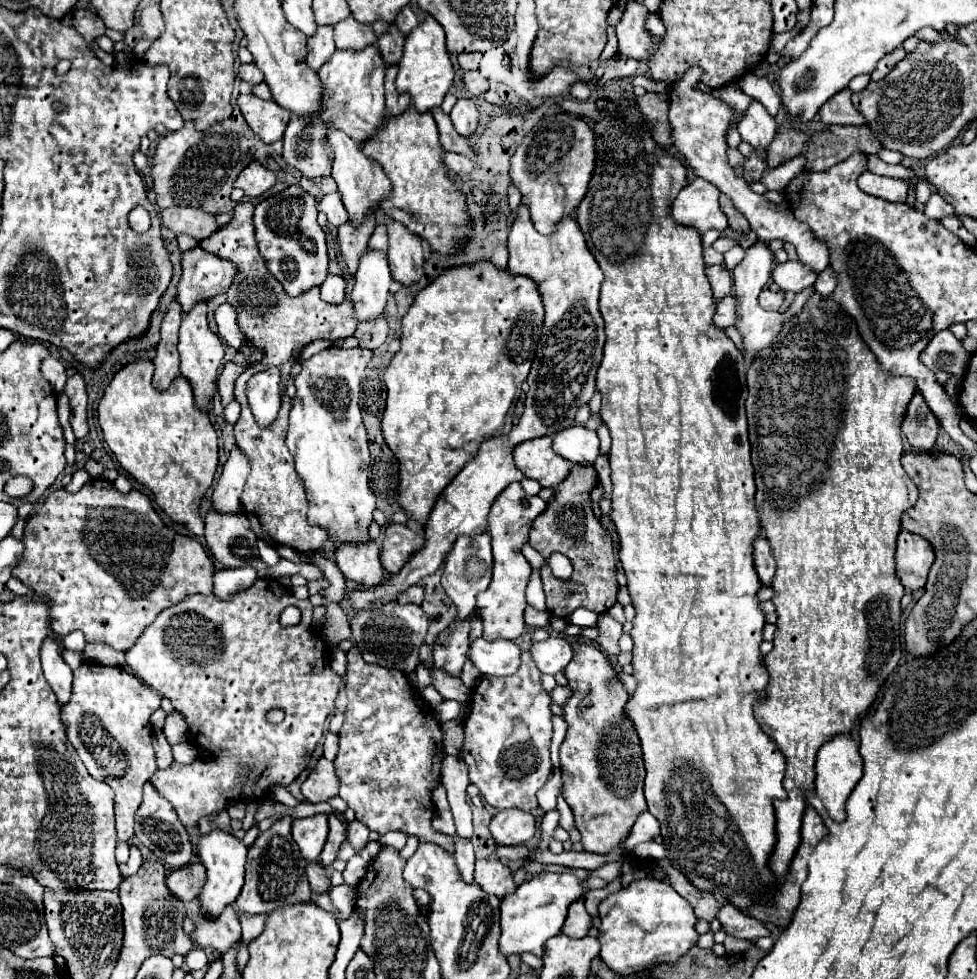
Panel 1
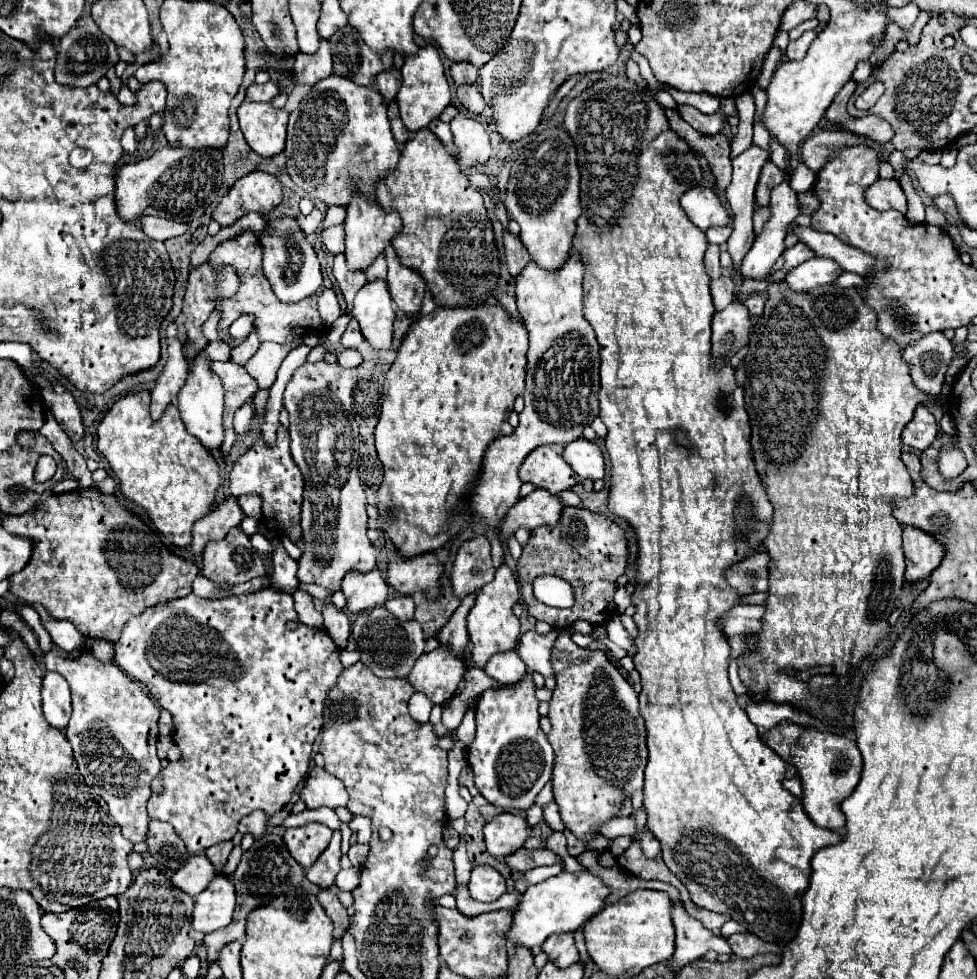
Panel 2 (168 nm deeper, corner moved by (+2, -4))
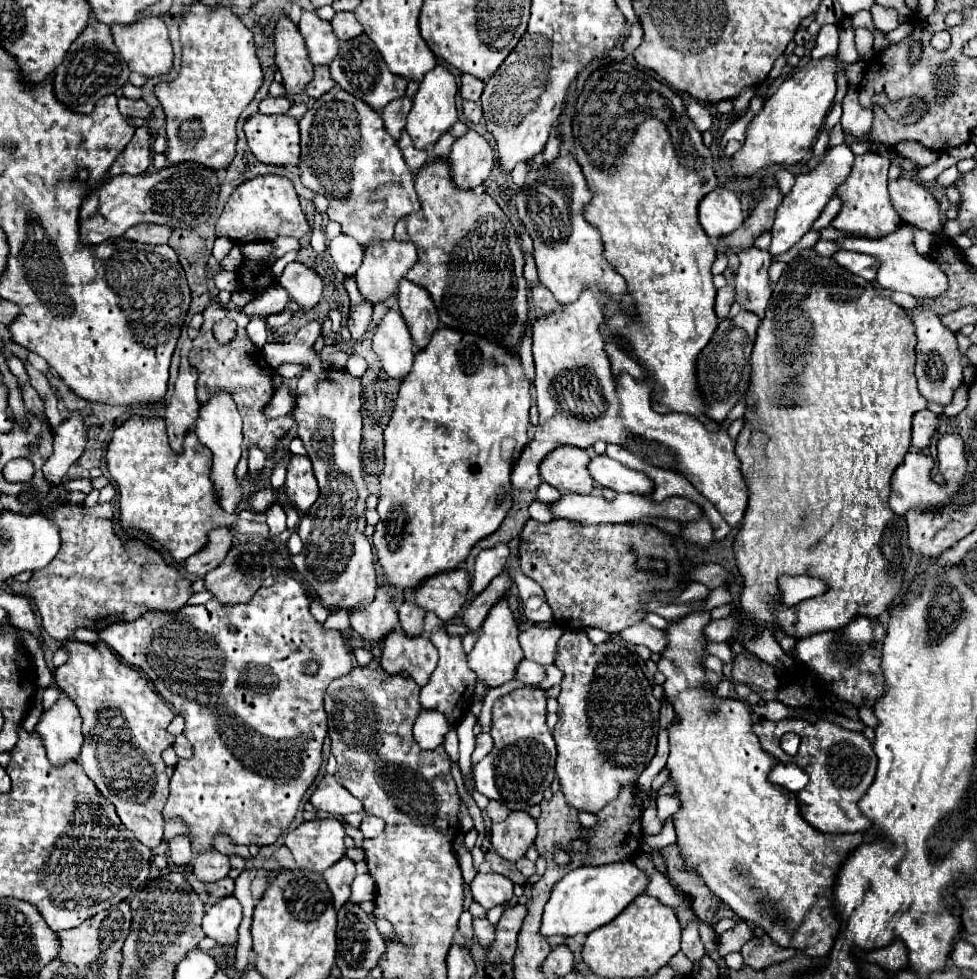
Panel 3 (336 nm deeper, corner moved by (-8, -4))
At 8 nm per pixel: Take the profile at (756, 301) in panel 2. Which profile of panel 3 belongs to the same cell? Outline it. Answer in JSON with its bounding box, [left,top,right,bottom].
[735,245,771,319]

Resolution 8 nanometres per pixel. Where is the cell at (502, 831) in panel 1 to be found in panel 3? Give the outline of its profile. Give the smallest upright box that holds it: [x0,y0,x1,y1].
[491,811,537,861]

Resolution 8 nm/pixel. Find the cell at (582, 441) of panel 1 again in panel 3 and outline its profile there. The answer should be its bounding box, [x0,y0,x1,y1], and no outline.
[589,455,653,493]

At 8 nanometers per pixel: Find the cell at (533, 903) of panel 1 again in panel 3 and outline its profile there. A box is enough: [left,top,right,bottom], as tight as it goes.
[541,861,647,937]

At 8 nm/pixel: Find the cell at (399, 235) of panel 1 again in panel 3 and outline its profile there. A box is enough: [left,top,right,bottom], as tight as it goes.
[399,279,439,349]

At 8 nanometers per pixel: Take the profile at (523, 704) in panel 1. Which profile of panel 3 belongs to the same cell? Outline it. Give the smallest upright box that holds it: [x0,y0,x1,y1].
[473,687,557,811]

